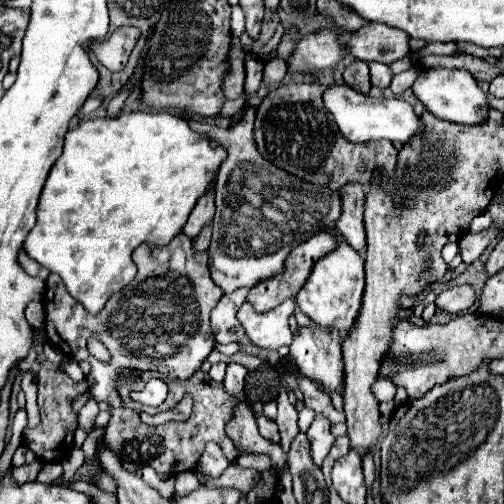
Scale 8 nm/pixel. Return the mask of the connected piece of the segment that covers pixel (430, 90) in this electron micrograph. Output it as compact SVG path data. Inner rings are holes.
M431 68L421 72L411 88L413 94L425 104L425 108L443 120L451 120L457 124L477 124L483 122L487 116L487 108L489 108L487 98L467 70Z

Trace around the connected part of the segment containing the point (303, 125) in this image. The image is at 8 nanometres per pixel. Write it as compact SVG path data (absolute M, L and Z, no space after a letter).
M287 84L271 90L257 108L255 142L259 154L271 164L283 168L313 184L327 184L329 188L341 188L343 184L361 182L371 186L373 172L383 168L395 172L397 148L389 140L375 140L371 144L351 144L343 140L339 128L335 128L333 116L323 104L323 84Z

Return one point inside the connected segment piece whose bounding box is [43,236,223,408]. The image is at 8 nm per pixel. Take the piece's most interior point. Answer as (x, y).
(161, 322)

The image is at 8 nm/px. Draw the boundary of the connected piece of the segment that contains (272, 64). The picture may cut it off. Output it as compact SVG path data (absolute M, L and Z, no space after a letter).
M274 58L265 64L263 70L262 81L267 85L275 85L274 82L281 82L285 72L287 70L284 60L281 58Z

